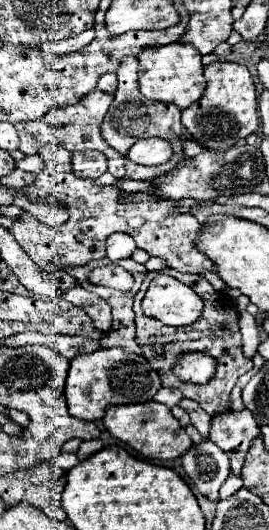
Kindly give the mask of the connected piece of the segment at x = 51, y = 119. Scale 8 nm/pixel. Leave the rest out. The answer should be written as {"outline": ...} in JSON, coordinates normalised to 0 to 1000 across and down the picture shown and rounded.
{"outline":[[[349,168],[335,172],[312,187],[297,187],[283,198],[253,198],[253,202],[216,202],[216,206],[186,206],[178,217],[164,217],[156,225],[141,228],[82,228],[82,232],[59,232],[59,247],[67,247],[67,258],[74,258],[74,285],[89,292],[134,292],[141,281],[164,274],[164,270],[201,270],[201,274],[230,274],[245,277],[260,289],[290,289],[290,285],[327,285],[327,281],[364,281],[379,285],[401,304],[424,304],[409,308],[409,326],[424,334],[461,334],[468,323],[461,323],[461,311],[468,311],[468,300],[454,300],[454,292],[439,292],[439,285],[424,285],[387,262],[379,262],[379,247],[372,247],[372,236],[379,236],[379,225],[401,209],[401,202],[416,198],[416,179],[372,172],[372,168]]]}

